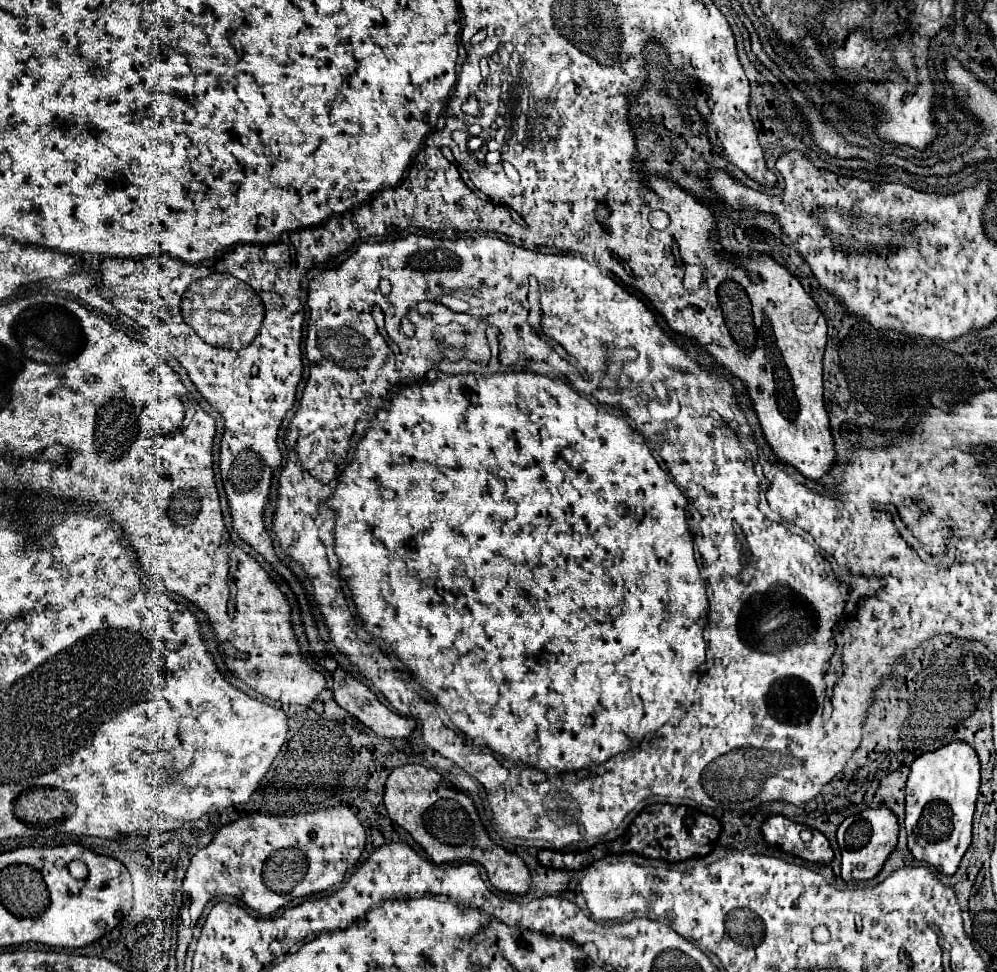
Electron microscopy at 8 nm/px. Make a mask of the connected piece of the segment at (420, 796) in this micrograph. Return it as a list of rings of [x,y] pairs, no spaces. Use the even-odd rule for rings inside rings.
[[[404,765],[394,769],[386,781],[384,807],[390,819],[406,829],[434,863],[472,859],[484,865],[490,883],[498,891],[512,895],[526,895],[530,891],[532,879],[526,863],[518,855],[492,843],[482,827],[472,799],[458,789],[444,787],[442,777],[434,769],[426,769],[422,765]]]

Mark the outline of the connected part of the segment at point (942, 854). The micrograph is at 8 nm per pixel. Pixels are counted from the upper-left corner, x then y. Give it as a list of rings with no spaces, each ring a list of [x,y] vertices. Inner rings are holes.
[[[952,741],[946,747],[940,747],[932,753],[920,755],[912,763],[912,773],[906,783],[906,831],[908,831],[908,849],[916,861],[924,861],[932,865],[942,875],[954,875],[962,855],[966,853],[972,839],[972,817],[976,807],[976,797],[980,789],[980,765],[976,751],[962,743]]]

